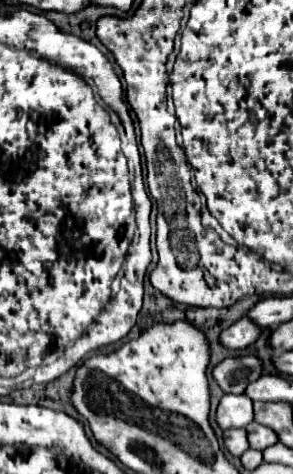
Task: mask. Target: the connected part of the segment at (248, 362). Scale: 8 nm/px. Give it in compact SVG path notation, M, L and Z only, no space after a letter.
M256 356L224 358L214 366L212 378L224 394L242 394L244 388L262 376L262 362Z

